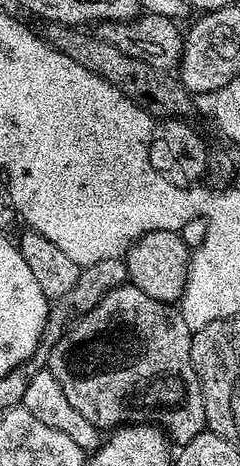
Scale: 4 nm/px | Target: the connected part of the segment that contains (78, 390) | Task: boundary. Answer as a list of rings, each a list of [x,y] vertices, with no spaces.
[[[123,283],[117,289],[112,289],[100,302],[93,304],[88,313],[77,319],[75,325],[70,325],[62,339],[58,340],[57,346],[50,353],[47,368],[58,379],[58,384],[62,386],[62,391],[75,409],[77,409],[85,419],[90,419],[94,427],[101,431],[111,431],[121,425],[146,425],[149,422],[155,423],[168,434],[169,438],[183,443],[188,438],[205,432],[208,420],[206,419],[206,403],[202,399],[202,387],[198,375],[194,371],[194,363],[190,359],[190,347],[192,346],[193,330],[186,325],[185,319],[180,314],[179,308],[175,304],[158,299],[150,299],[146,291],[138,291],[130,283]]]

